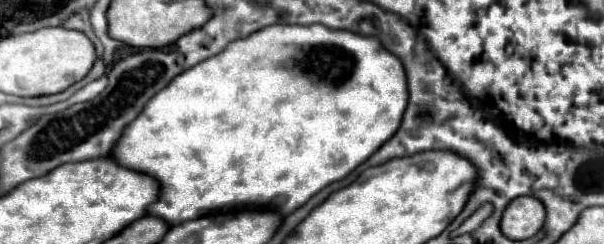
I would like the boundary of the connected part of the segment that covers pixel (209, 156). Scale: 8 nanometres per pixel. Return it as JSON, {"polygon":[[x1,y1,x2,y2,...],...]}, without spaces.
{"polygon":[[269,25,261,31,251,33,249,37,237,39,227,45,221,53,197,63,195,67,179,73,143,111,139,119,131,121,131,127,123,131,123,139,115,143,115,151,111,151,113,159,137,173,145,173,159,183,159,197,155,203,149,205,147,215,161,217,167,225,179,225,189,219,203,217,213,211,229,211,233,209,269,209,277,211,279,215,289,215,297,207,305,205,317,191,325,185,343,179,349,175,357,165,361,165,375,149,381,147,399,127,403,111,407,107,407,79,401,61,391,55,375,37,363,37,351,31,333,31,323,25]]}

